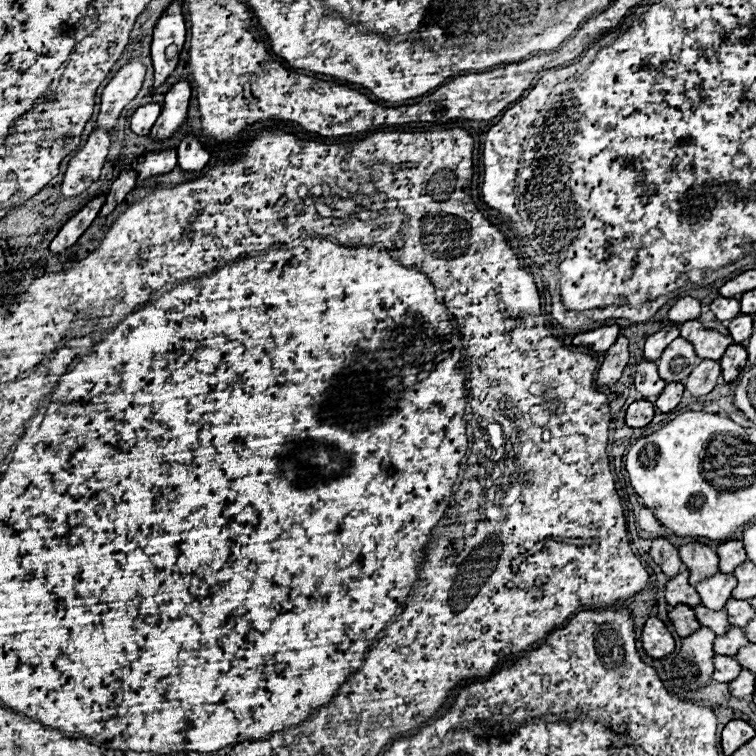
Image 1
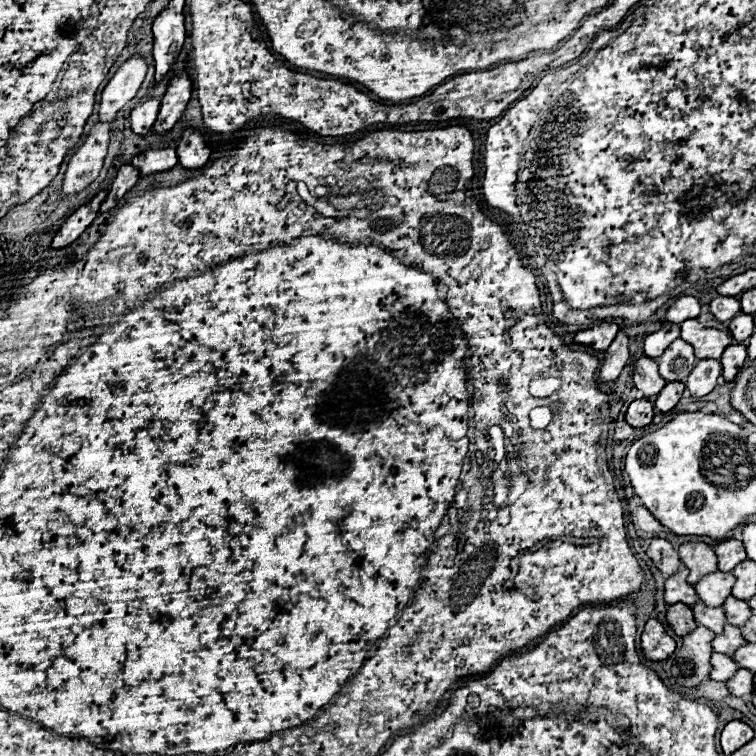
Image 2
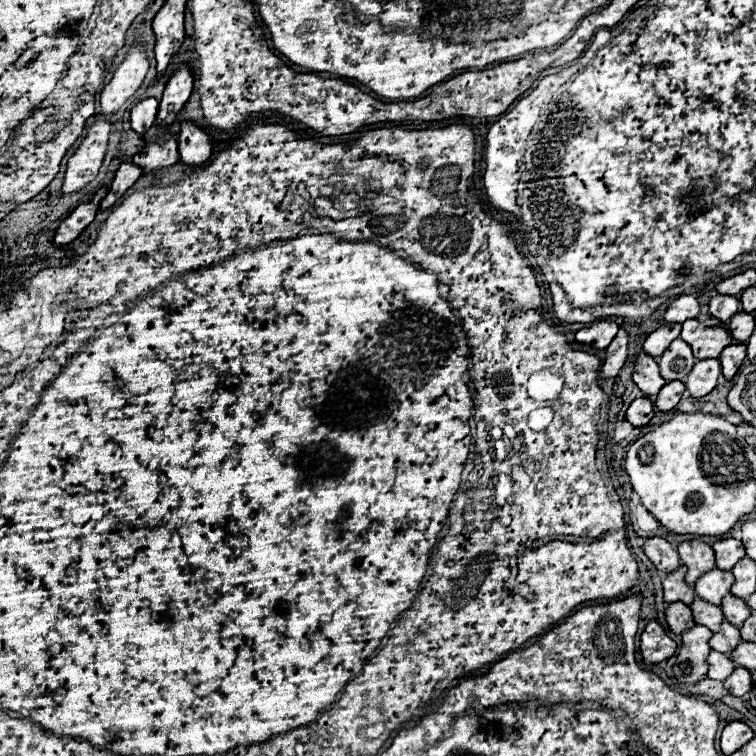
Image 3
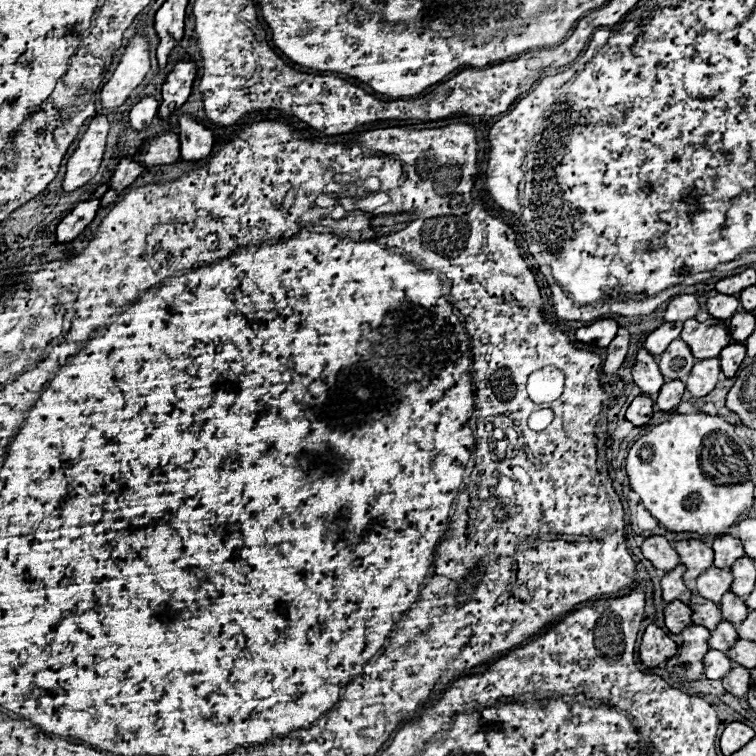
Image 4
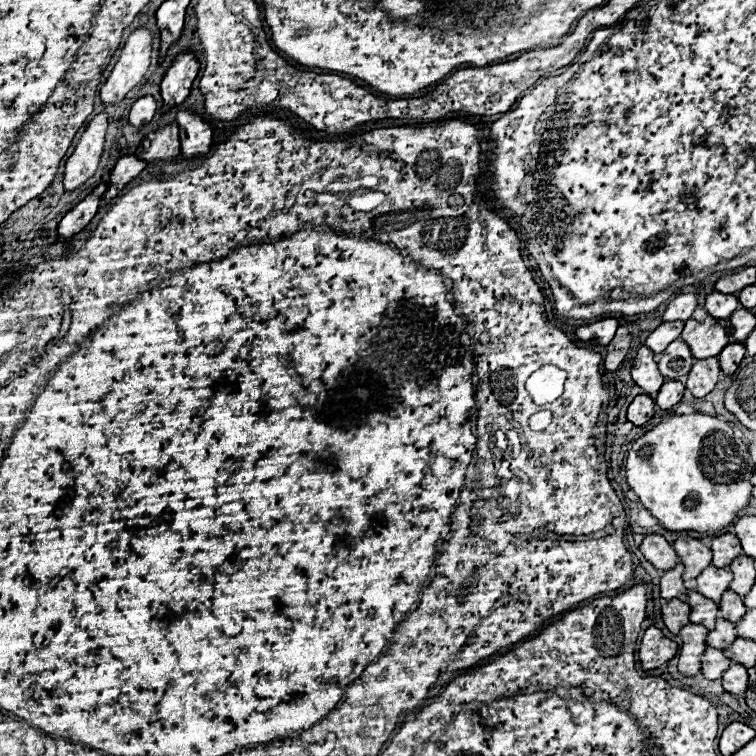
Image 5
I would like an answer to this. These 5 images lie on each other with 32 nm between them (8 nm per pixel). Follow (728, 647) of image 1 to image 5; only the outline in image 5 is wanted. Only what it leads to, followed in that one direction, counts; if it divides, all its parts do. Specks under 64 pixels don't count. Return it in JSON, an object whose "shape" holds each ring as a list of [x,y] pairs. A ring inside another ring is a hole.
{"shape":[[[718,618],[716,628],[710,630],[708,636],[706,636],[706,644],[724,650],[724,646],[728,646],[728,642],[732,642],[732,638],[736,638],[734,624],[728,622],[728,620],[724,620],[724,618]]]}

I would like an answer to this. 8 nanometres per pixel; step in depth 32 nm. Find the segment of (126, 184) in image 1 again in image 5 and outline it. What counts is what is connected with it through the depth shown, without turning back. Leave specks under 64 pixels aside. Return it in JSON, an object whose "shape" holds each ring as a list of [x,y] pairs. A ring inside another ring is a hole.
{"shape":[[[122,156],[116,162],[116,166],[114,166],[112,174],[110,174],[110,186],[104,192],[104,200],[112,200],[114,196],[118,196],[118,192],[122,188],[126,188],[126,184],[132,182],[132,178],[138,176],[144,168],[146,168],[144,160],[140,160],[136,156]]]}

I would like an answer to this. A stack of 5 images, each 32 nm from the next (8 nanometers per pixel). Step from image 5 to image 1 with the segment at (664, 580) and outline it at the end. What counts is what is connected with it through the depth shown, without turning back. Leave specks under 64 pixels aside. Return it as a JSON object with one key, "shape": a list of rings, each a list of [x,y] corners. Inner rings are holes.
{"shape":[[[682,566],[682,570],[666,582],[666,602],[670,606],[676,606],[680,602],[688,606],[696,606],[700,602],[700,596],[696,594],[696,590],[688,584],[688,568]]]}

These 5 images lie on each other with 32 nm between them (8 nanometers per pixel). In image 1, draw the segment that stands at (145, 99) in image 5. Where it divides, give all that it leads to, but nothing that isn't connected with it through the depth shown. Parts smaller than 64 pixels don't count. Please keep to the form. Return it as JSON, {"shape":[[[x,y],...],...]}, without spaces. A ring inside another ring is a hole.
{"shape":[[[150,102],[150,104],[144,104],[144,106],[136,108],[134,114],[130,116],[132,132],[138,134],[138,136],[148,136],[150,128],[154,126],[158,116],[160,116],[160,104],[158,102]]]}

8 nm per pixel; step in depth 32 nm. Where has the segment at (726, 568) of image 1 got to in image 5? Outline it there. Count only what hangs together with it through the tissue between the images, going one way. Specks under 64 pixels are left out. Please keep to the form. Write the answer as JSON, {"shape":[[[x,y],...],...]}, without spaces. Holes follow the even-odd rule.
{"shape":[[[724,532],[720,536],[716,536],[712,540],[712,552],[714,552],[714,558],[712,558],[712,564],[718,566],[718,568],[724,568],[728,566],[736,556],[740,556],[740,540],[730,534],[730,532]]]}

